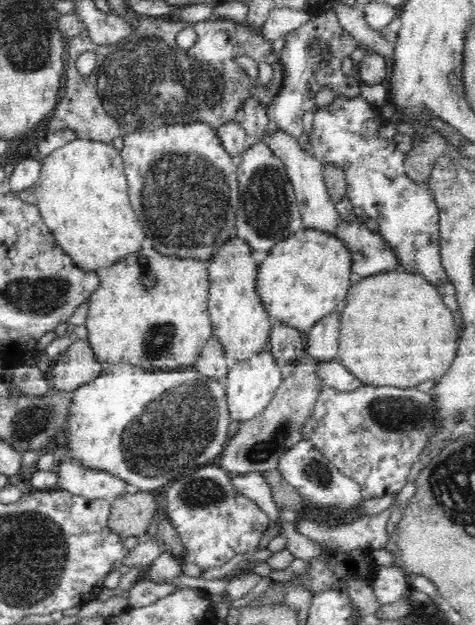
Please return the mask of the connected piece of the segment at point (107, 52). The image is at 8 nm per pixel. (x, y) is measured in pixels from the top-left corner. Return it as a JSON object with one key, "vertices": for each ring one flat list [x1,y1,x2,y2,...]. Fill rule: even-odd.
{"vertices":[[140,17,129,21,135,27,135,33,115,45,97,45,88,31,69,38,65,54,65,85,51,123,47,125,48,131,59,133,68,130,79,139,109,144,116,137,134,131,195,120,203,120,217,129,235,119,249,96,269,105,281,91,285,70,279,55,273,53,273,42,265,35,253,35,239,53,252,60,255,70,259,63,267,63,273,69,268,83,255,81,255,85,251,85,249,75,235,61,237,22,213,19,191,24,170,17],[186,26,193,27,197,34,196,42,189,49,181,48,175,42,176,34],[85,51,93,51,97,55,96,66,88,76,81,75,75,67]]}

